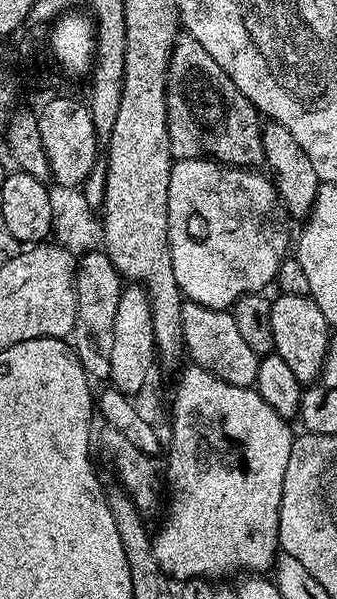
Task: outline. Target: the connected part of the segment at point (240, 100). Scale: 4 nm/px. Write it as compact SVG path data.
M182 33L174 40L174 52L170 58L170 78L166 84L166 128L170 131L170 154L175 160L213 159L230 167L258 169L265 164L262 144L263 120L244 93L236 89L232 77L212 61L208 49L190 35Z

